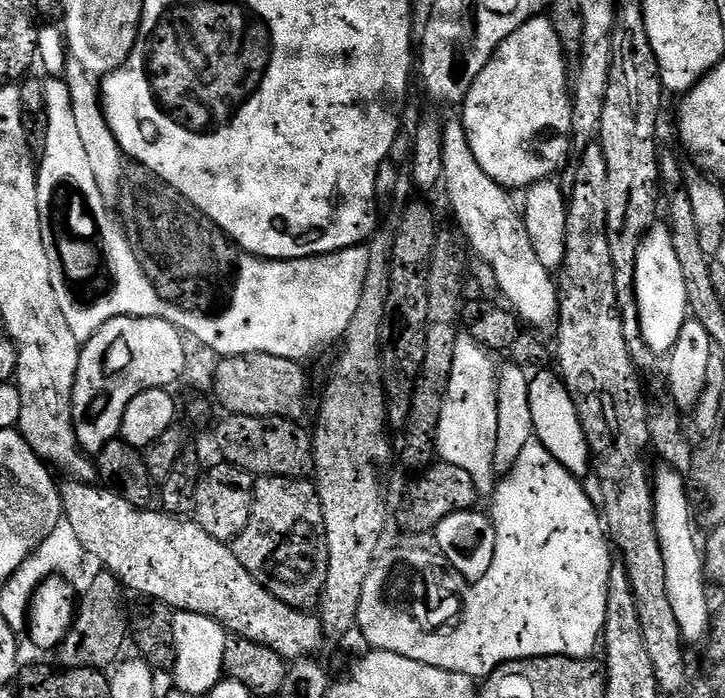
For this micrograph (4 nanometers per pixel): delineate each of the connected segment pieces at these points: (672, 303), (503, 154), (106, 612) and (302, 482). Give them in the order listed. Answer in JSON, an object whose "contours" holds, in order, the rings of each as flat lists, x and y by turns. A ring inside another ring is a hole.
{"contours":[[[653,223,640,242,636,263,636,305,640,315,640,333,646,346,654,354,671,353,674,342,680,340,682,326,690,313,682,266,678,263,678,254,674,254,672,232,667,223]],[[541,14,525,22,490,58,490,62,474,78,472,92,462,105,466,138,472,140,474,158,503,188,527,190,546,174,556,174,560,164,570,157,570,65,564,58,562,42,554,34,547,15]],[[97,571,97,576,88,584,88,589,78,600,72,628,58,647,61,669,64,670,108,670,121,659,124,640,129,639,130,624,126,612,120,609,122,585,113,572]],[[262,476,254,483,250,522,246,522,246,530,231,541,232,553,250,570,250,574,274,598,286,602,297,610,308,610,319,601,328,569,328,543,326,542,326,526,322,514,322,502,316,492,315,483,308,478,295,476]]]}

